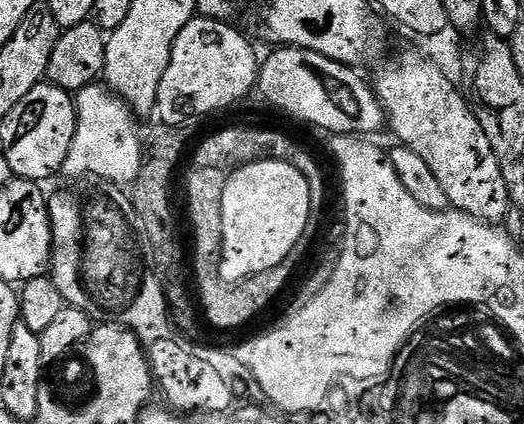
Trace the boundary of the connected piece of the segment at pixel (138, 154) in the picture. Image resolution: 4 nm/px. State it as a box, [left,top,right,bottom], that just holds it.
[61,82,144,186]

